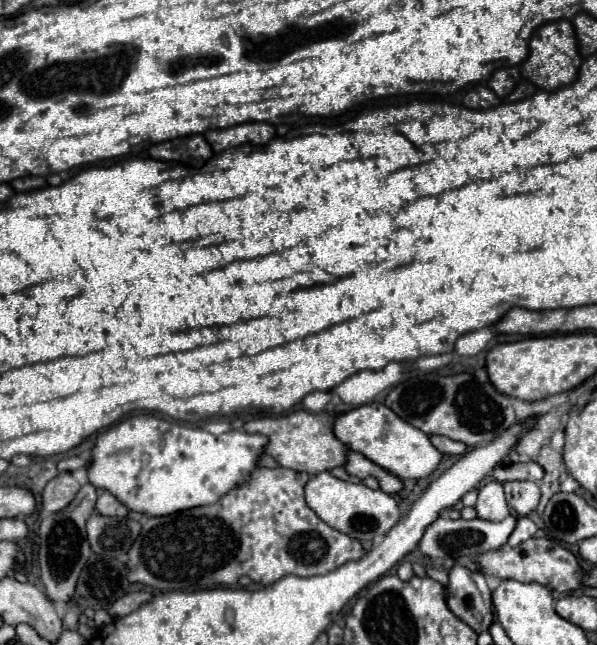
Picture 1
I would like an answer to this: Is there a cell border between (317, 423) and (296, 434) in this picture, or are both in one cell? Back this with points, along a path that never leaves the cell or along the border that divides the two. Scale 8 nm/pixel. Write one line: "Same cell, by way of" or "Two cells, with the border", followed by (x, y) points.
Same cell, by way of (316, 425)

